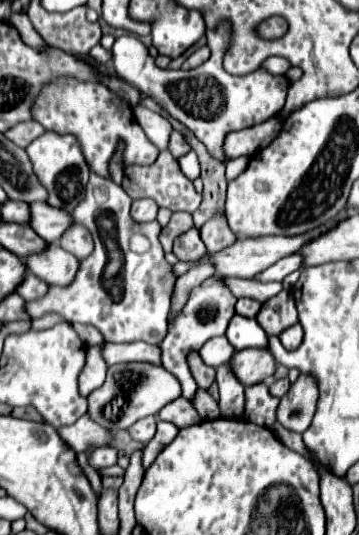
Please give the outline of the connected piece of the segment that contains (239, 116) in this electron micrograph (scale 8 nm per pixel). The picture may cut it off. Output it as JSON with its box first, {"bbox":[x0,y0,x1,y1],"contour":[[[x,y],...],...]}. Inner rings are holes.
{"bbox":[111,23,289,163],"contour":[[[219,23],[213,31],[206,30],[205,36],[211,49],[211,57],[197,69],[159,69],[147,47],[133,35],[123,35],[115,39],[115,45],[111,49],[113,67],[117,69],[121,79],[125,79],[129,85],[137,87],[145,95],[153,97],[153,101],[157,101],[171,117],[181,121],[207,147],[213,159],[227,163],[229,159],[225,159],[223,153],[225,135],[231,131],[253,127],[277,115],[285,105],[289,81],[281,75],[271,75],[265,69],[257,69],[239,77],[227,73],[223,69],[223,57],[231,45],[231,23]]]}

